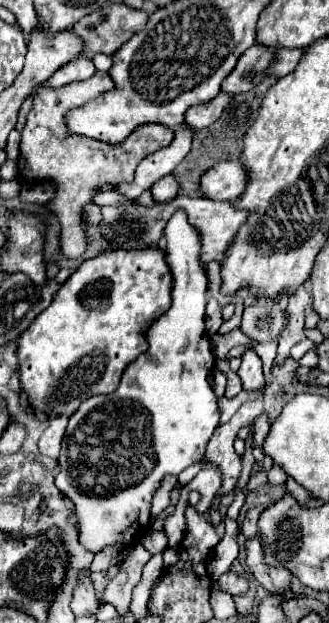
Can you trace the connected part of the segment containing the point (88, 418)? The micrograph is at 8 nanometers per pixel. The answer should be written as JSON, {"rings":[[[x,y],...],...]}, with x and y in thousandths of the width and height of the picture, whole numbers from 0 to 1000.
{"rings":[[[538,337],[502,363],[508,382],[508,421],[526,440],[526,488],[483,507],[447,530],[453,562],[429,568],[368,604],[350,629],[277,636],[210,671],[185,729],[179,761],[167,767],[173,783],[210,796],[228,809],[228,828],[240,838],[246,873],[301,886],[325,873],[404,876],[453,848],[453,819],[465,790],[483,783],[502,761],[544,761],[587,742],[605,742],[623,729],[629,709],[666,681],[660,636],[641,626],[635,600],[653,587],[653,568],[641,546],[623,533],[623,491],[629,491],[629,440],[611,421],[611,379],[574,360],[562,337]]]}

